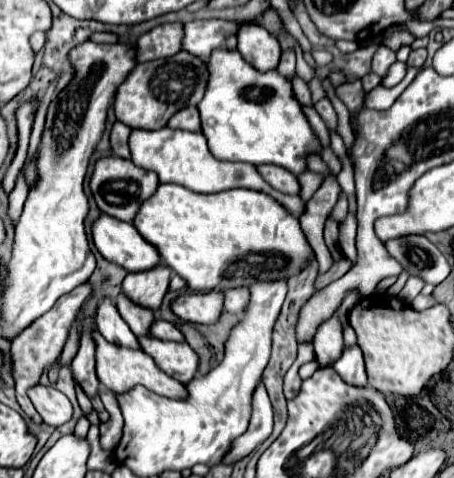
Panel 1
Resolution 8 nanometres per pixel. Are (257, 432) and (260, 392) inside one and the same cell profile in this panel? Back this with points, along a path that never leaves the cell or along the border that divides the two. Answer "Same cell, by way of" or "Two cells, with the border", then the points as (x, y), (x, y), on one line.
Same cell, by way of (264, 430)

